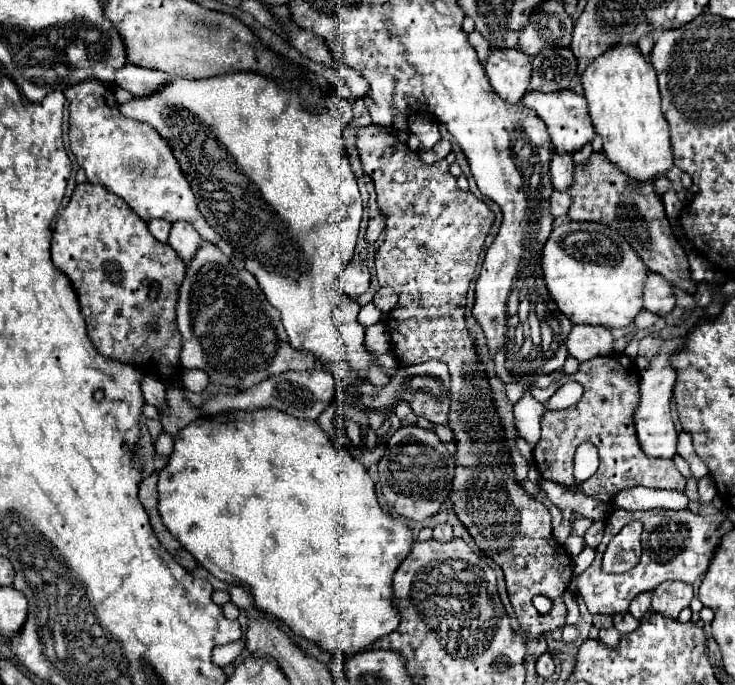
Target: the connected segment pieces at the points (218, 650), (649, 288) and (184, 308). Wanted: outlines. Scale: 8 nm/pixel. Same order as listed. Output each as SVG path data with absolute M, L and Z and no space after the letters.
M237 641L237 643L229 643L229 645L215 647L215 649L213 649L213 653L211 653L213 663L215 663L215 665L219 665L219 667L225 667L225 665L233 663L233 661L239 657L239 653L241 653L243 645L245 645L243 641Z
M647 271L645 283L643 283L643 303L645 309L657 315L669 313L675 307L675 295L673 295L673 285L659 277L659 273Z
M203 243L199 253L193 257L191 265L187 267L187 275L179 289L179 303L177 303L177 327L181 331L181 369L203 369L209 375L209 381L249 389L271 375L287 373L287 371L309 371L316 364L309 353L299 353L291 349L287 341L287 333L281 325L279 311L265 299L263 291L257 285L257 279L247 269L235 269L233 263L211 243Z

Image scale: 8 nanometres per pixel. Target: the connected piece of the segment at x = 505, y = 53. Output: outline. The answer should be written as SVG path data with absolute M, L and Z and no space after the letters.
M489 49L485 73L495 93L507 103L519 103L529 91L531 57L519 49Z

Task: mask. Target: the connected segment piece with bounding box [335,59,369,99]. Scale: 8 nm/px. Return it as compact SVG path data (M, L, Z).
M337 59L335 69L337 69L337 73L347 81L347 85L349 85L349 89L353 91L353 95L355 95L355 97L359 97L359 99L361 99L361 97L365 97L365 95L367 95L367 91L369 91L367 81L365 81L361 75L357 75L351 67L347 67L347 65L345 65L345 61Z

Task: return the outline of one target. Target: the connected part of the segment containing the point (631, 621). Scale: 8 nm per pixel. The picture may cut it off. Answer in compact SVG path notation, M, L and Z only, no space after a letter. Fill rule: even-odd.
M629 612L613 617L614 627L621 635L626 635L633 632L638 626L639 622Z

